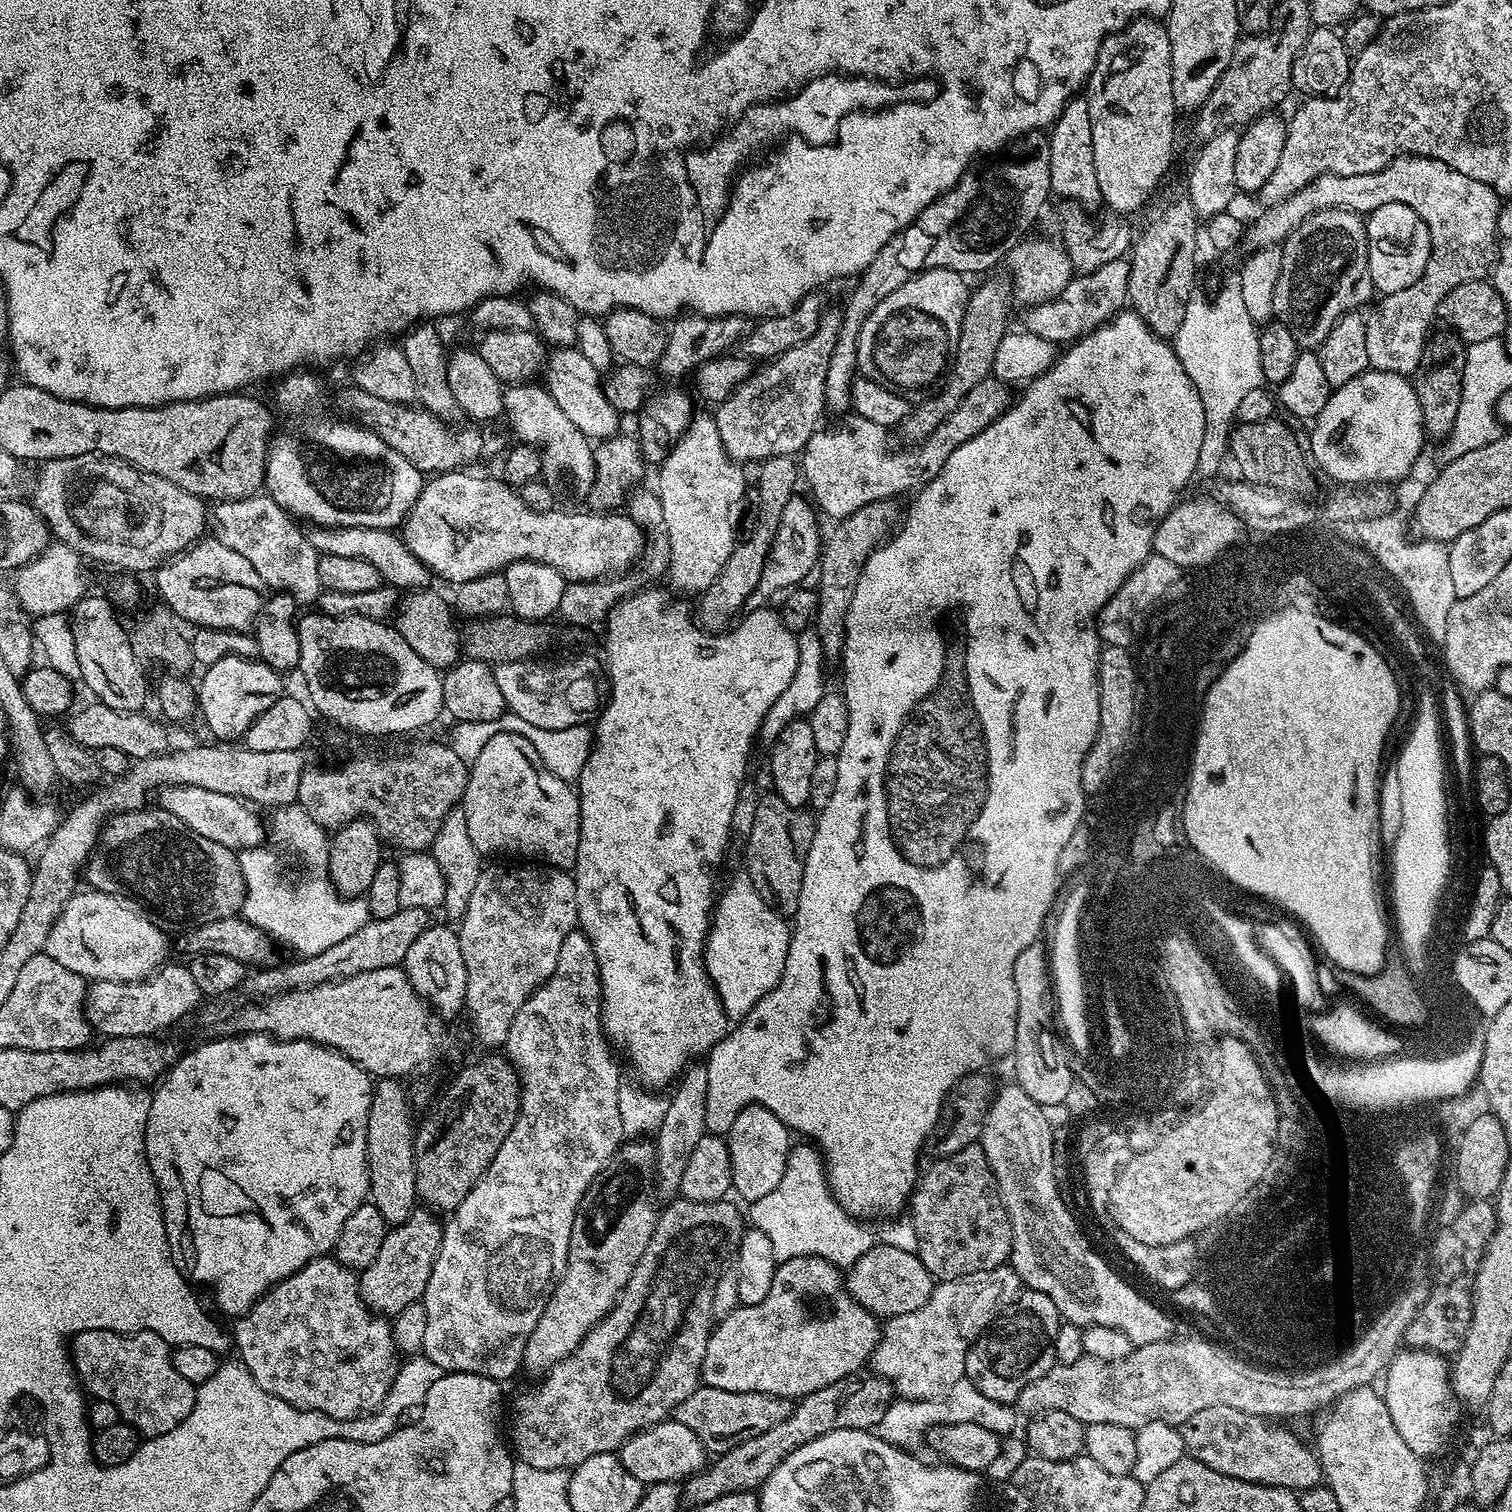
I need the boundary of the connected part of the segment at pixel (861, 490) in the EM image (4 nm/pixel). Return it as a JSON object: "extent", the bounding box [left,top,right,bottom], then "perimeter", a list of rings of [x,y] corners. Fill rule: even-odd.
{"extent":[802,378,1013,521],"perimeter":[[[989,378],[978,382],[970,394],[962,400],[958,410],[938,426],[926,439],[915,446],[904,446],[901,452],[891,452],[887,448],[889,429],[874,426],[866,418],[855,414],[843,417],[841,424],[833,428],[817,430],[812,433],[808,443],[802,449],[802,480],[808,483],[812,491],[811,499],[821,513],[833,516],[833,521],[845,520],[854,510],[870,502],[890,500],[900,497],[902,492],[919,490],[938,475],[942,466],[970,438],[982,434],[999,416],[1004,415],[1008,405],[1013,403],[1013,393],[1008,393],[1009,385],[1005,381]]]}

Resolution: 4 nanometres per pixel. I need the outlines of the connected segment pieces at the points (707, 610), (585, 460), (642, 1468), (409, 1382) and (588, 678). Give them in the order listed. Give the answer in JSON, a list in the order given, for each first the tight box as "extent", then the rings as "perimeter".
[{"extent":[694,455,798,634],"perimeter":[[[791,455],[770,456],[763,461],[761,466],[761,477],[754,485],[756,492],[756,529],[752,536],[739,541],[733,548],[730,558],[720,567],[718,578],[710,582],[710,586],[699,593],[700,600],[694,604],[694,619],[709,634],[720,634],[733,623],[732,615],[749,601],[752,591],[758,586],[762,578],[762,570],[768,561],[768,552],[772,549],[772,543],[776,537],[776,531],[782,518],[782,510],[786,510],[786,502],[794,498],[792,492],[798,484],[798,464]]]},{"extent":[503,383,596,501],"perimeter":[[[539,383],[510,384],[503,391],[503,415],[508,416],[508,424],[516,435],[515,439],[539,450],[539,479],[550,486],[550,490],[561,501],[587,497],[596,477],[596,453],[588,437],[581,434],[578,426],[574,426],[574,422],[570,422],[562,410],[558,410],[552,395]]]},{"extent":[618,1418,706,1486],"perimeter":[[[674,1418],[663,1420],[661,1424],[653,1424],[651,1428],[638,1432],[627,1440],[618,1450],[622,1466],[634,1474],[646,1486],[662,1482],[680,1482],[692,1477],[705,1467],[706,1449],[704,1444],[690,1430],[690,1426],[682,1426]]]},{"extent":[298,1354,446,1449],"perimeter":[[[423,1354],[413,1355],[405,1365],[404,1363],[397,1369],[391,1390],[380,1404],[380,1407],[373,1413],[366,1416],[359,1416],[358,1419],[334,1419],[330,1415],[322,1414],[321,1411],[310,1411],[312,1416],[316,1416],[316,1432],[308,1432],[308,1426],[298,1426],[300,1441],[298,1445],[305,1449],[306,1446],[317,1444],[320,1441],[346,1440],[358,1441],[363,1444],[373,1444],[381,1441],[399,1428],[401,1416],[404,1412],[413,1408],[419,1409],[425,1402],[426,1394],[430,1392],[435,1382],[446,1375],[444,1368],[434,1366],[427,1356]]]},{"extent":[493,658,602,729],"perimeter":[[[529,658],[493,667],[505,707],[539,729],[569,729],[570,726],[588,724],[597,715],[602,702],[598,688],[599,661],[578,658],[556,664],[540,662]]]}]

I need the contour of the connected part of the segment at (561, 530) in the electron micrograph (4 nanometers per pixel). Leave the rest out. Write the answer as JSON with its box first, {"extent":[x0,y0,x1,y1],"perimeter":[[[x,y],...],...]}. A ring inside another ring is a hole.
{"extent":[402,470,646,586],"perimeter":[[[468,470],[442,472],[433,475],[424,485],[412,511],[402,525],[402,539],[408,549],[428,568],[429,573],[449,580],[452,586],[482,578],[491,572],[500,572],[520,560],[533,560],[554,566],[565,581],[599,580],[631,569],[644,548],[646,532],[626,514],[586,512],[538,512],[522,502],[519,491],[509,487],[503,479],[491,480],[488,476],[471,476]]]}

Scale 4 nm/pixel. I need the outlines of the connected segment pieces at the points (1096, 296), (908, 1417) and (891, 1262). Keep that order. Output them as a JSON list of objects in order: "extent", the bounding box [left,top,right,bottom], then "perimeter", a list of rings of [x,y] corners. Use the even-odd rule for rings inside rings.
[{"extent":[1025,259,1129,344],"perimeter":[[[1115,259],[1098,270],[1075,275],[1063,288],[1062,294],[1044,304],[1033,305],[1027,312],[1025,329],[1055,344],[1073,343],[1108,323],[1127,303],[1129,261]]]},{"extent":[874,1378,1018,1450],"perimeter":[[[965,1378],[949,1390],[946,1398],[938,1400],[893,1399],[885,1412],[885,1417],[878,1422],[874,1431],[888,1444],[895,1444],[901,1450],[908,1450],[913,1447],[911,1444],[922,1440],[926,1432],[925,1429],[929,1426],[962,1423],[982,1424],[987,1426],[991,1432],[1005,1434],[1004,1432],[1010,1431],[1015,1426],[1016,1416],[1018,1417],[1018,1412],[1013,1405],[999,1404],[986,1398],[986,1394],[982,1394]]]},{"extent":[844,1242,934,1318],"perimeter":[[[879,1242],[873,1243],[872,1248],[866,1250],[866,1254],[862,1254],[862,1258],[858,1258],[858,1262],[850,1265],[844,1276],[844,1290],[848,1296],[854,1298],[854,1302],[858,1302],[858,1306],[862,1306],[877,1318],[901,1316],[926,1306],[933,1287],[934,1277],[926,1270],[926,1266],[922,1266],[922,1262],[914,1252],[897,1250],[895,1246],[886,1246]]]}]

